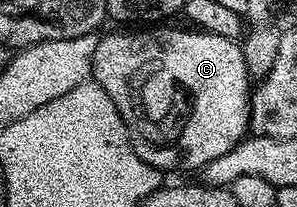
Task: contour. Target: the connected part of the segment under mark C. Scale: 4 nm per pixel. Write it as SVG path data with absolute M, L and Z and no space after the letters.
M142 27L139 28L142 29L139 33L103 32L98 38L92 77L97 84L104 87L104 91L108 91L112 103L116 103L118 114L122 116L122 121L125 123L128 132L130 132L132 147L136 151L136 155L140 155L140 159L144 159L146 166L151 165L160 171L166 171L166 169L198 169L198 171L202 171L205 170L208 163L212 163L212 159L220 159L220 155L232 151L232 147L236 147L239 141L247 136L250 127L252 78L250 72L246 70L242 46L237 40L221 37L220 35L212 35L205 31L185 33L182 29L162 28L166 27Z

